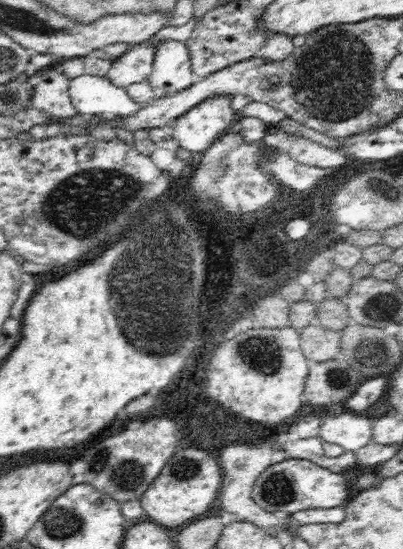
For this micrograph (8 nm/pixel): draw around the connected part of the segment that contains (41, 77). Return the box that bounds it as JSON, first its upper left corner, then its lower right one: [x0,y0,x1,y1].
[30,69,77,118]

